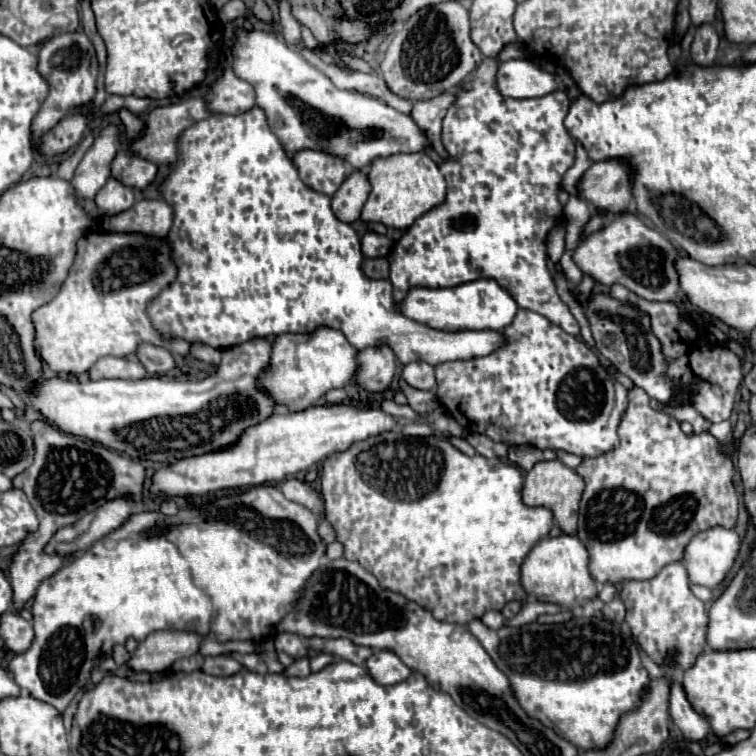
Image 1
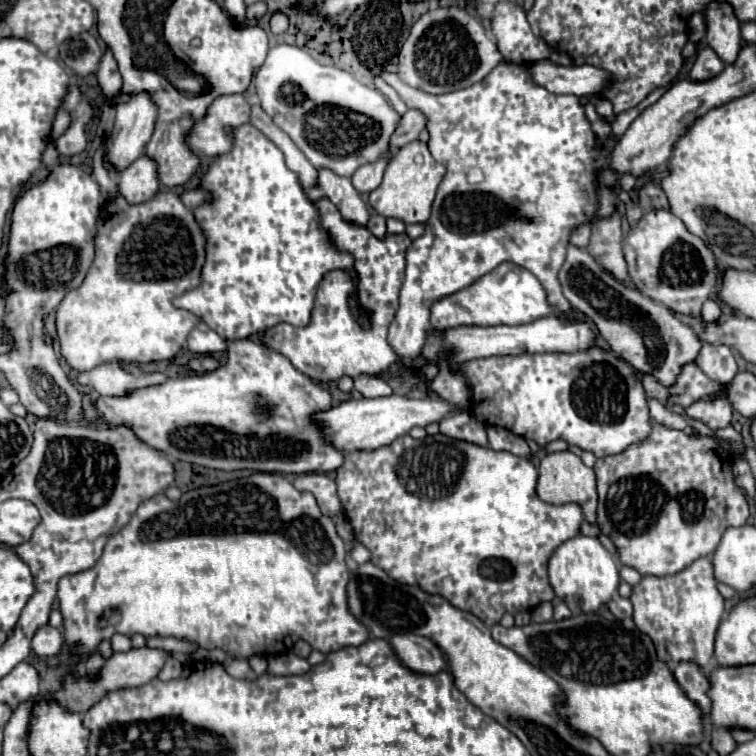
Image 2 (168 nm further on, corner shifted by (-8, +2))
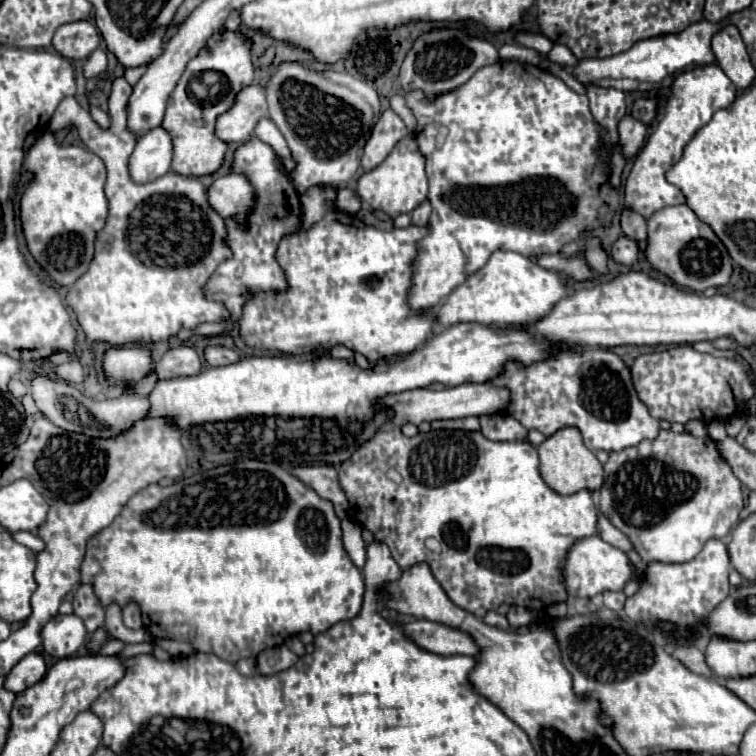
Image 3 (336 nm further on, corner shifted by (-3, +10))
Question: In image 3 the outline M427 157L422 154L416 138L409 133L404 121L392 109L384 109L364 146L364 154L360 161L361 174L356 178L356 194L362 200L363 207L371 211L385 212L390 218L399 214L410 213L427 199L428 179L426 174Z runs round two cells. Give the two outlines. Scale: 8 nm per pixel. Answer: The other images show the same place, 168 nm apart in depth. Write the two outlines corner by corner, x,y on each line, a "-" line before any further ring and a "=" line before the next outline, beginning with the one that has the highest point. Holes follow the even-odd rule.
384,109
364,146
360,161
361,172
370,172
377,168
399,140
410,135
404,121
392,109
=
413,134
405,136
399,140
395,147
389,153
389,156
370,172
361,172
356,178
356,194
362,200
363,207
371,211
385,212
390,218
395,218
399,214
410,213
427,199
428,195
428,179
426,174
427,157
422,154
417,145
416,138

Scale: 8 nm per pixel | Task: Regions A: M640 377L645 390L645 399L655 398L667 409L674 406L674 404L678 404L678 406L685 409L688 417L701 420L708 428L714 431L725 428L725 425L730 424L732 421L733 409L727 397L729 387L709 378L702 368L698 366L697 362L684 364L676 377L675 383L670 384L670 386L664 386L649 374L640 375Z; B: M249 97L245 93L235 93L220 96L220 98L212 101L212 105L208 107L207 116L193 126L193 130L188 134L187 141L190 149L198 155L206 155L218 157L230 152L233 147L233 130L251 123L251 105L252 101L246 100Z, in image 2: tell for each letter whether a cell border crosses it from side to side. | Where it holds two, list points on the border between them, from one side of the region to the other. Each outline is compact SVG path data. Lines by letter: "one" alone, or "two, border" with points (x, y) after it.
A: two, border (727, 392), (699, 399), (685, 409)
B: one

